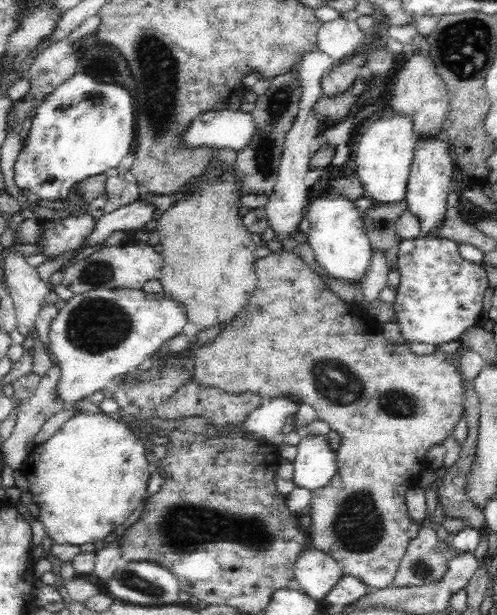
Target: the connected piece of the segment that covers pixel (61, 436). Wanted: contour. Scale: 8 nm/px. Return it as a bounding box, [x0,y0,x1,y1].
[21,413,149,543]

